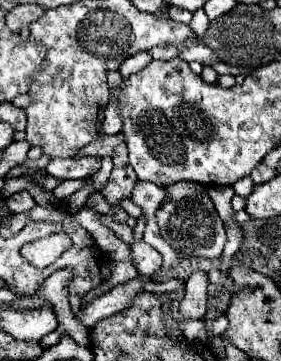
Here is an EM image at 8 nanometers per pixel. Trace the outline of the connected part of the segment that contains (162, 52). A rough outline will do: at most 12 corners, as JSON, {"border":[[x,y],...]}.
{"border":[[175,46],[151,48],[153,60],[171,60],[177,52]]}

